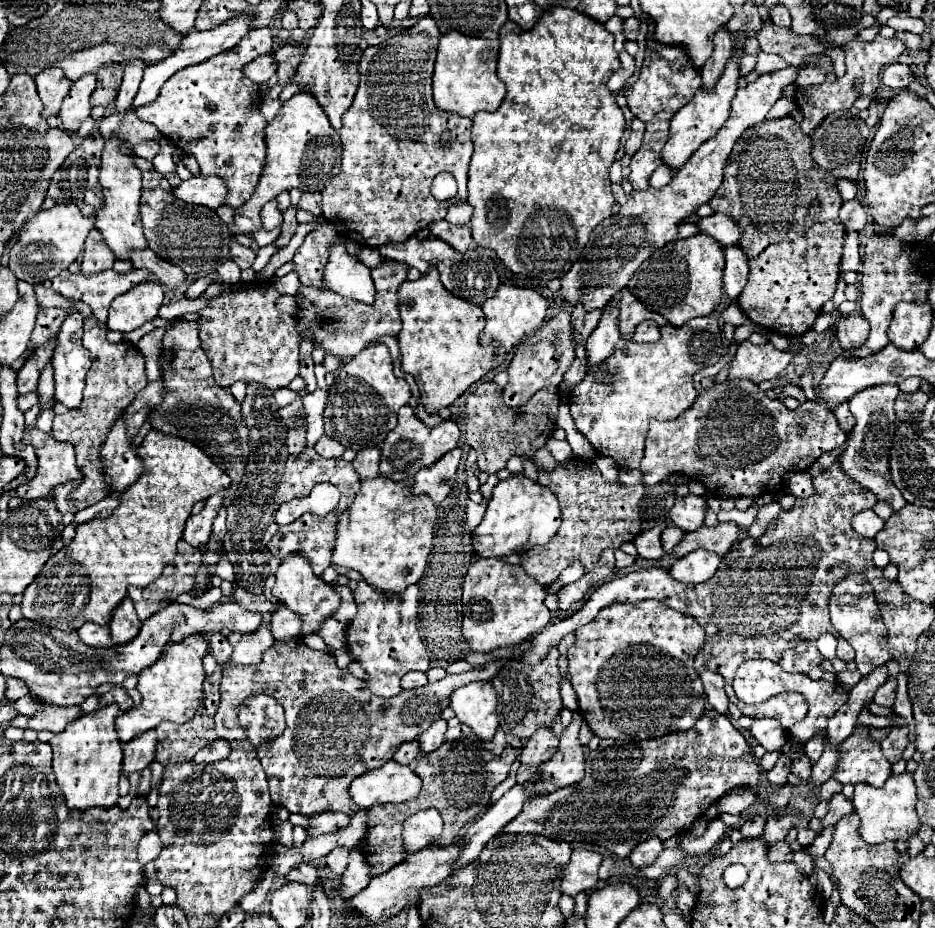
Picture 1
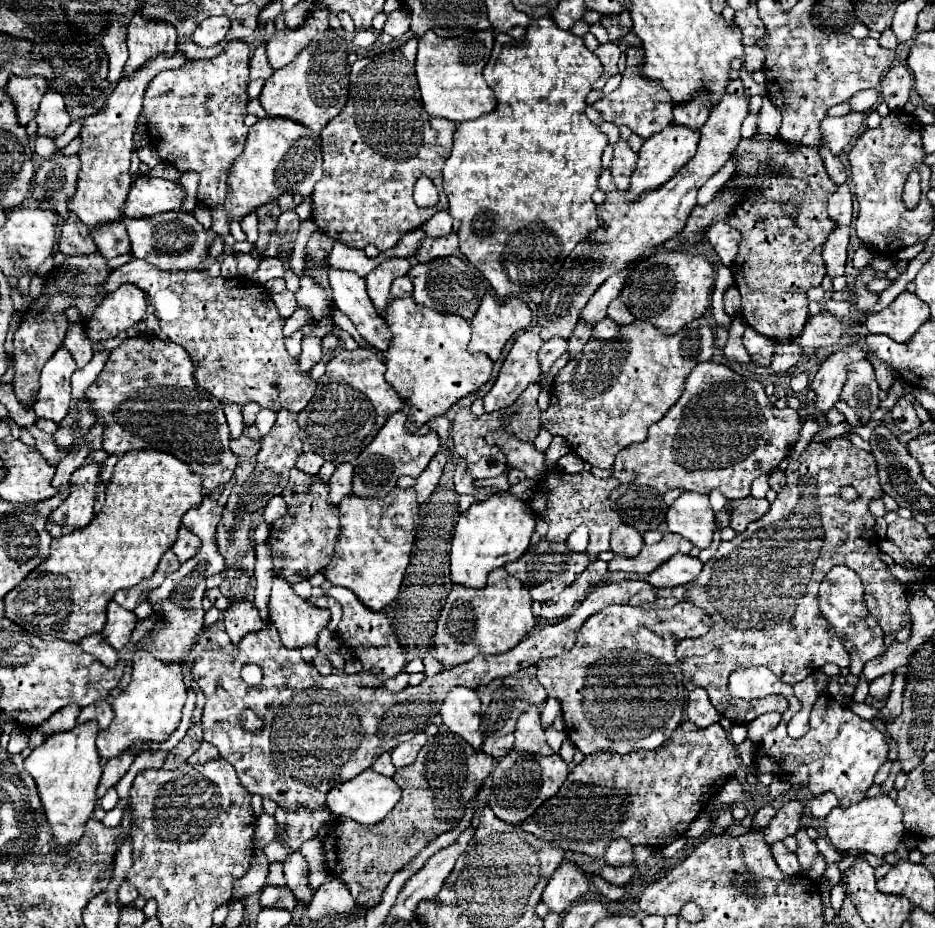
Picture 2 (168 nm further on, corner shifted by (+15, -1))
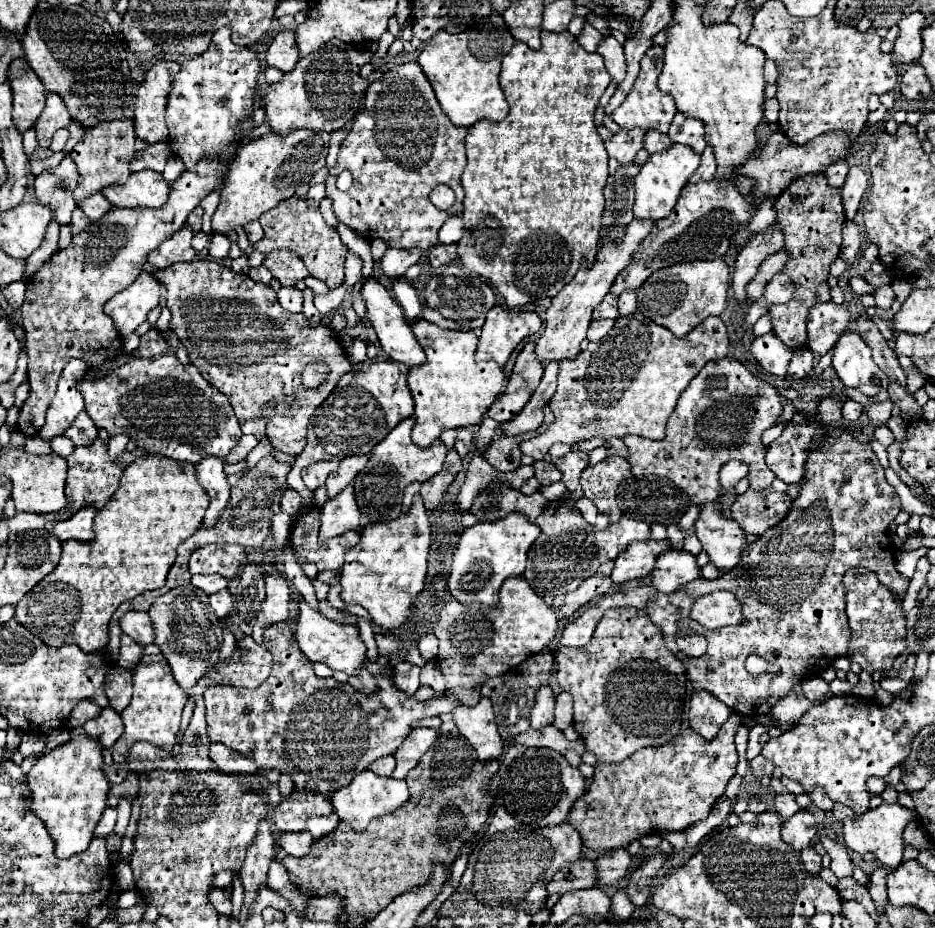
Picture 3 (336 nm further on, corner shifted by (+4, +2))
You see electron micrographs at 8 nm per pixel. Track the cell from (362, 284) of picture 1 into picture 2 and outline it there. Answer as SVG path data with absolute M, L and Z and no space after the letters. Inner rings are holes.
M329 268L329 286L333 292L333 306L351 318L359 334L379 350L387 350L391 332L385 318L377 314L367 292L365 280L355 272Z

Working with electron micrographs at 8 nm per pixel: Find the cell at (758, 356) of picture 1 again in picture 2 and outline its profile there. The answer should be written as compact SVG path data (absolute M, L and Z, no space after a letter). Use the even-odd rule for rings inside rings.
M733 318L733 326L729 330L729 340L723 348L725 352L725 358L729 362L739 362L739 364L751 364L751 356L749 352L745 350L743 342L741 342L741 326L745 326L745 322L741 318Z

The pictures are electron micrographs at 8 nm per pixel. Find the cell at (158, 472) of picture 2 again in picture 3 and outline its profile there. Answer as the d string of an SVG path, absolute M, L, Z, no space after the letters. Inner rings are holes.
M144 455L136 459L124 469L118 491L104 505L104 509L96 513L94 541L68 541L62 545L62 559L58 567L44 579L44 585L40 581L40 585L36 585L36 589L32 589L32 593L28 593L28 597L16 605L16 621L20 621L20 625L24 625L32 635L50 647L74 643L86 653L104 649L110 641L108 623L114 611L124 601L164 585L166 575L176 559L176 547L198 531L208 509L208 501L210 497L198 485L192 465L182 467L178 461L168 461L166 457L156 455Z

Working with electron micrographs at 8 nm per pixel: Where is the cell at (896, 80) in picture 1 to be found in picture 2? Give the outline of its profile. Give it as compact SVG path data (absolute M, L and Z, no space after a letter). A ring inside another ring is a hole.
M907 66L891 68L881 80L881 96L891 110L901 110L911 94L911 74Z

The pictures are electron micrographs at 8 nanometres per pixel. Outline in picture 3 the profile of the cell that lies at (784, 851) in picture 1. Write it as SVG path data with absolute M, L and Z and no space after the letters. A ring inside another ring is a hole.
M812 847L800 851L800 857L802 857L802 863L804 863L806 871L810 871L810 873L820 873L822 871L822 857Z

